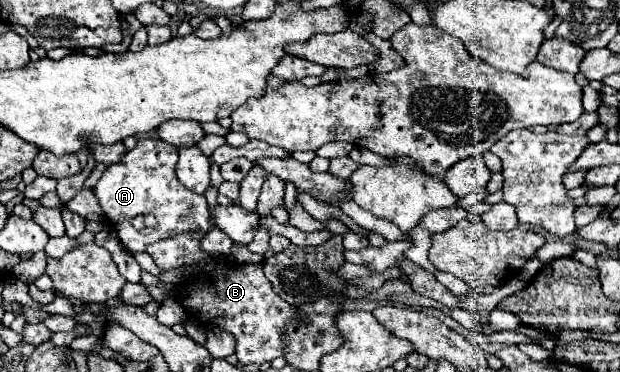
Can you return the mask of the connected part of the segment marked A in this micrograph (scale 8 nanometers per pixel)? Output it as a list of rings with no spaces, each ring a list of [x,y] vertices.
[[[141,139],[123,161],[109,165],[95,185],[95,195],[121,243],[131,253],[143,253],[147,245],[181,233],[207,235],[213,225],[203,195],[187,191],[175,177],[177,147],[161,139]]]

